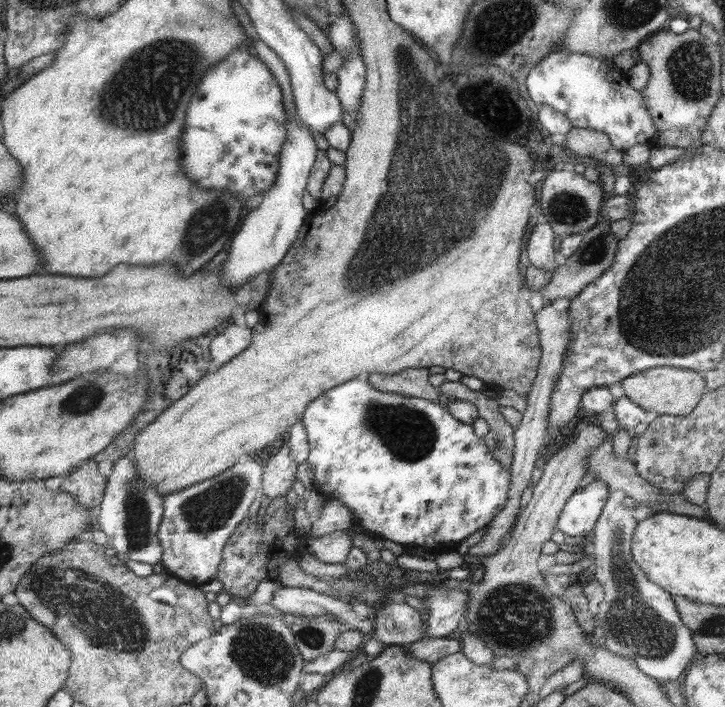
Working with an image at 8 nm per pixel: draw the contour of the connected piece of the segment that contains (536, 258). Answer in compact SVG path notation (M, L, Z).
M540 222L527 237L527 258L531 265L548 272L557 270L561 257L553 249L554 231L547 222Z

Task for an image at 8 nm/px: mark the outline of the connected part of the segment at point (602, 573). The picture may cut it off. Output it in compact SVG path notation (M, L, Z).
M607 500L607 506L602 508L599 520L590 536L590 550L595 563L594 578L603 587L603 600L599 602L595 618L597 625L605 633L604 648L622 658L629 658L643 674L657 683L677 680L691 656L695 654L695 643L692 632L688 630L675 609L671 594L664 591L657 583L651 582L646 573L637 566L630 552L630 544L634 536L634 528L638 522L633 517L634 508L625 507L622 502Z

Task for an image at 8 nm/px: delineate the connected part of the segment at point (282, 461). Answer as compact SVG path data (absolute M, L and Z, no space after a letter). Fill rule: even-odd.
M283 444L278 452L264 460L264 463L261 493L269 500L285 496L296 480L295 470L297 470L297 464L289 452L289 444Z

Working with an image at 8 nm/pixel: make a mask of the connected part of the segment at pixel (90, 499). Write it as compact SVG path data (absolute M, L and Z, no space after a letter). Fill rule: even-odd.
M87 458L78 469L65 476L59 490L71 494L85 510L94 511L103 498L105 482L106 478L97 470L97 463Z

